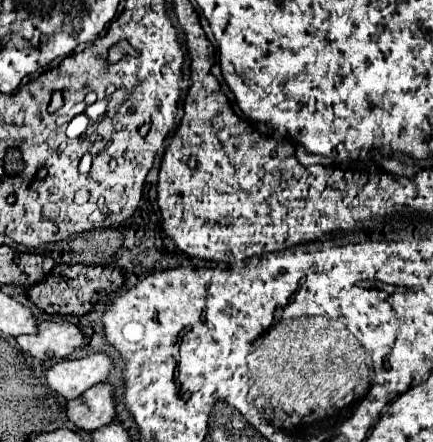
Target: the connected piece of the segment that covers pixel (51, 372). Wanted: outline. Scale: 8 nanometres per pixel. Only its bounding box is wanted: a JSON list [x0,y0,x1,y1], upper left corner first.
[46,353,116,399]

